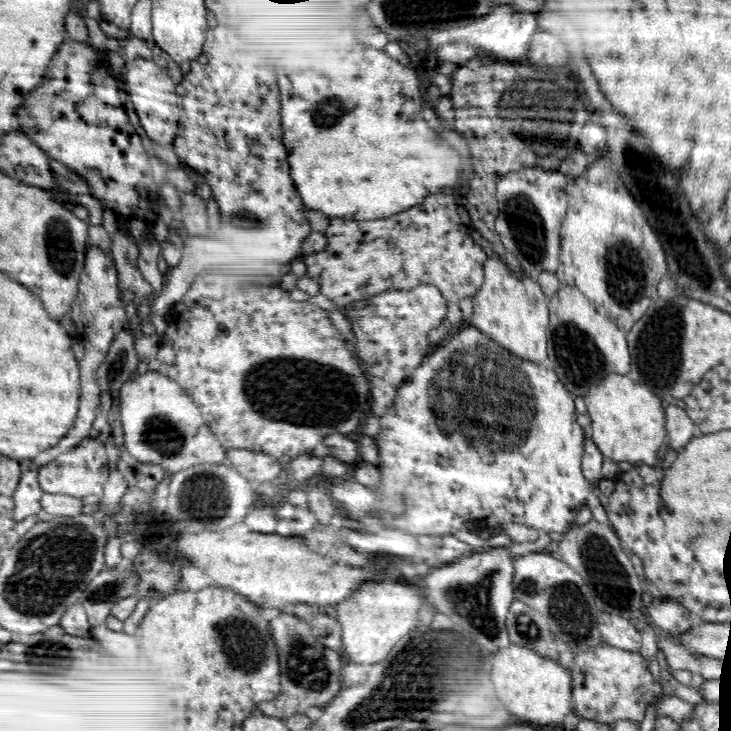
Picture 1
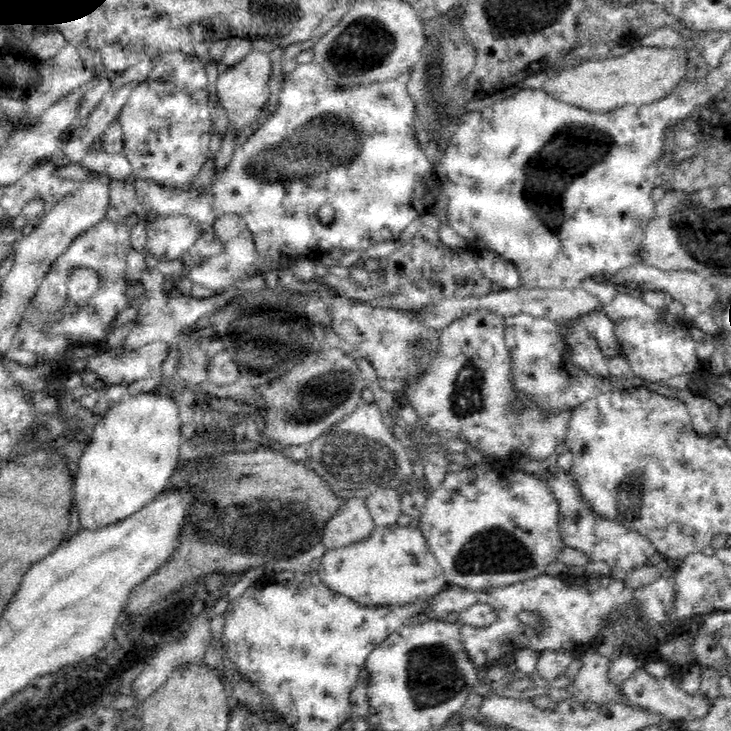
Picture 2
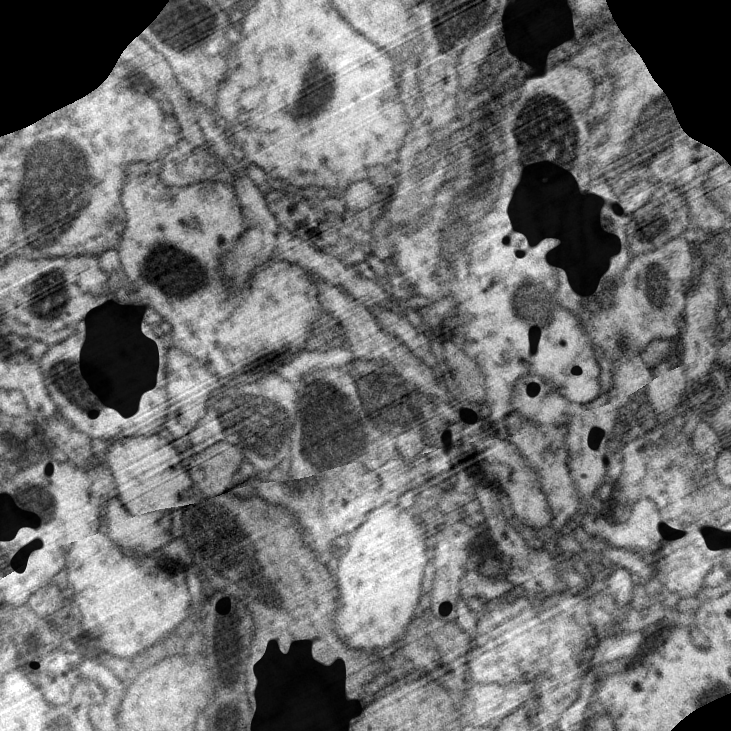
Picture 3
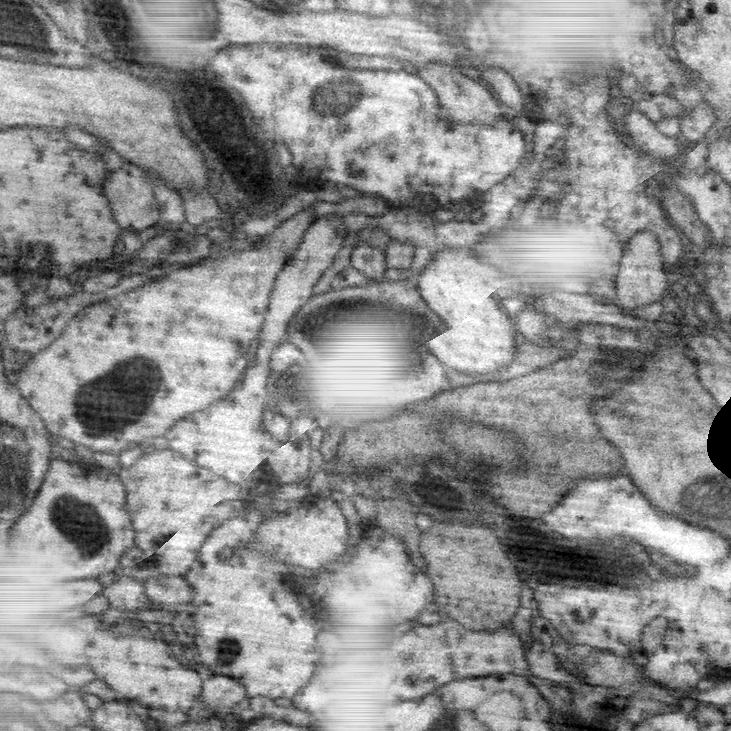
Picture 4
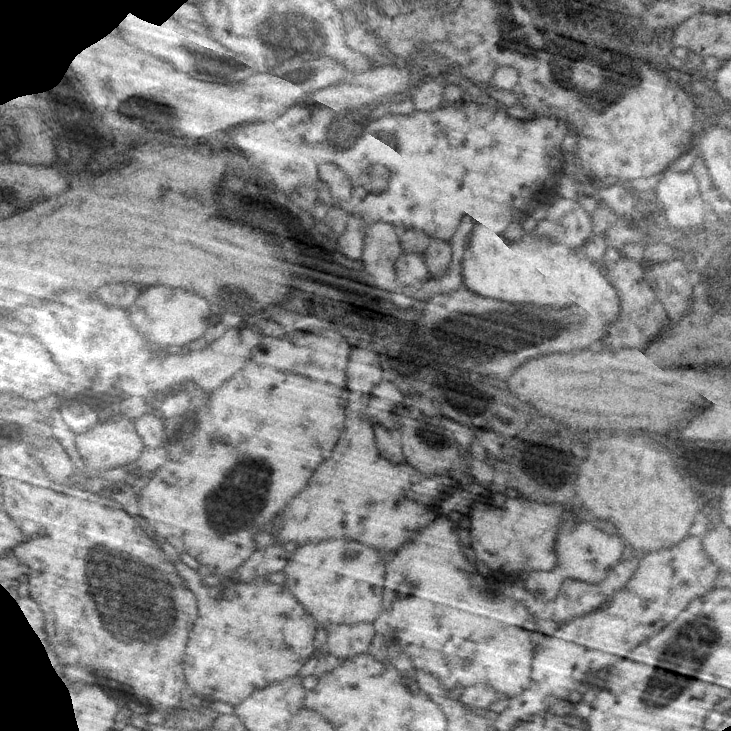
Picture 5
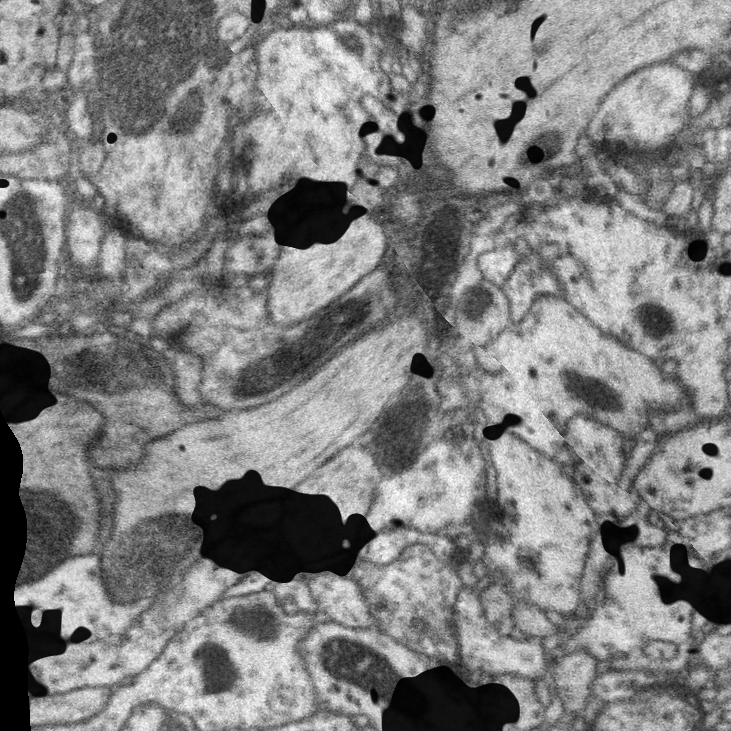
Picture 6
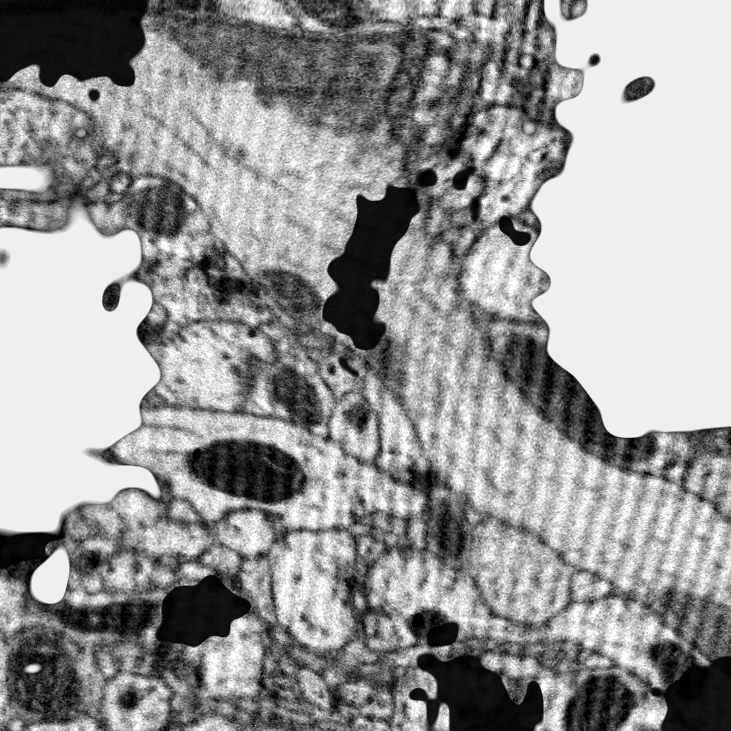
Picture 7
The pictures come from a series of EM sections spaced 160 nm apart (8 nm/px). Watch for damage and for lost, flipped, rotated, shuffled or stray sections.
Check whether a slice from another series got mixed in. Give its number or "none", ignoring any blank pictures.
1

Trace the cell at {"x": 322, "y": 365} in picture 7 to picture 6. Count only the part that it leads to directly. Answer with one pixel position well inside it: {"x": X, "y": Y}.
{"x": 497, "y": 264}

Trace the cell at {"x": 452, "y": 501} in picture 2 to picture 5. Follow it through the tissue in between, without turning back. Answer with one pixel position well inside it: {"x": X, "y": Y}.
{"x": 335, "y": 582}

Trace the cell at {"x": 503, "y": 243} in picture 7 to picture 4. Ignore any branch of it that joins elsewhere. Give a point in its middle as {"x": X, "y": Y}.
{"x": 464, "y": 330}

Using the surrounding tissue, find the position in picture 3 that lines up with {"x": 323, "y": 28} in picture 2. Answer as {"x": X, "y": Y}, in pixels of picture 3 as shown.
{"x": 580, "y": 150}

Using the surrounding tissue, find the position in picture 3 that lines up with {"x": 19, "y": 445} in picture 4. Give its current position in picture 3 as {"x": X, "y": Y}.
{"x": 88, "y": 202}

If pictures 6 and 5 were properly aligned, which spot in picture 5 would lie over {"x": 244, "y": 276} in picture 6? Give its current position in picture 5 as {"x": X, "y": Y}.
{"x": 593, "y": 239}

